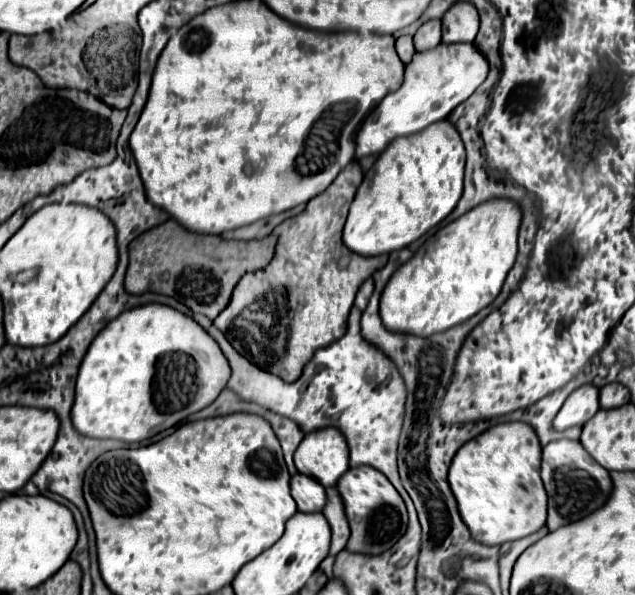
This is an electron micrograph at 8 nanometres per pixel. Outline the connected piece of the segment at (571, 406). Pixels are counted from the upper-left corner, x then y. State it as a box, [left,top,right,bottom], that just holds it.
[553,385,599,431]

